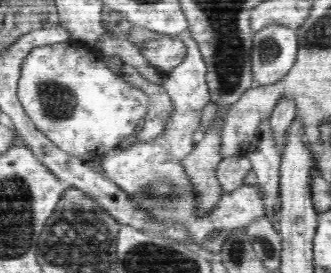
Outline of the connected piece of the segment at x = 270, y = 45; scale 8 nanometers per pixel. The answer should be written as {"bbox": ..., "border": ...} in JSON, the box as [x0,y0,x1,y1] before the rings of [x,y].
{"bbox":[253,23,297,87],"border":[[[279,23],[268,25],[253,35],[253,79],[260,87],[276,84],[286,77],[297,58],[295,28]]]}

